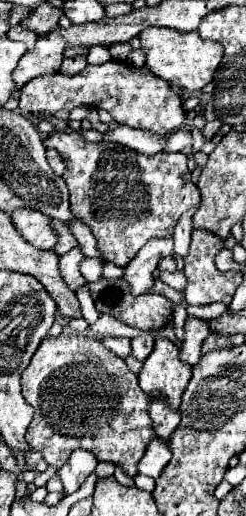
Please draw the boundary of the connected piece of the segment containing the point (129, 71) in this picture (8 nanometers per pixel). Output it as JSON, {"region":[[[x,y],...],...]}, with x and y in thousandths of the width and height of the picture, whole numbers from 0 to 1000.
{"region":[[[439,118],[423,126],[350,126],[325,141],[268,149],[252,141],[187,145],[122,153],[81,172],[81,211],[114,219],[203,215],[228,219],[244,211],[293,215],[301,207],[358,203],[431,211],[455,231],[488,242],[520,242],[545,250],[593,250],[634,258],[642,266],[683,266],[699,254],[732,250],[756,223],[740,211],[732,188],[691,172],[691,165],[577,134],[512,126],[496,118]]]}

